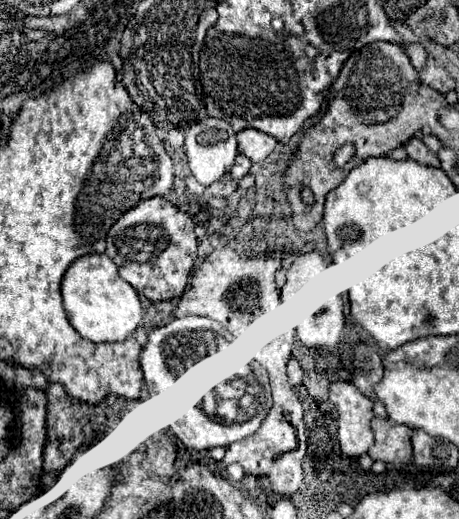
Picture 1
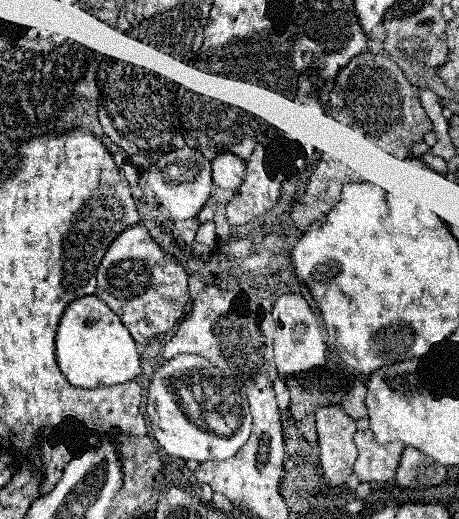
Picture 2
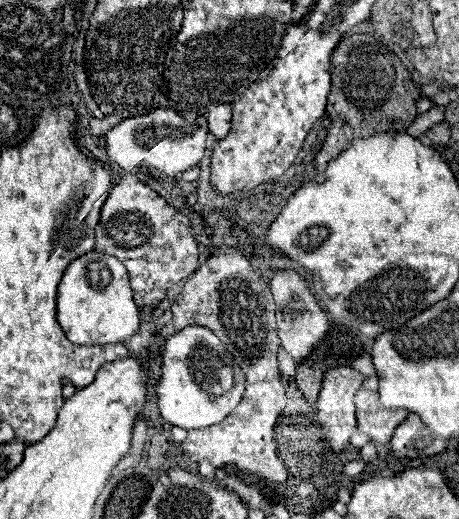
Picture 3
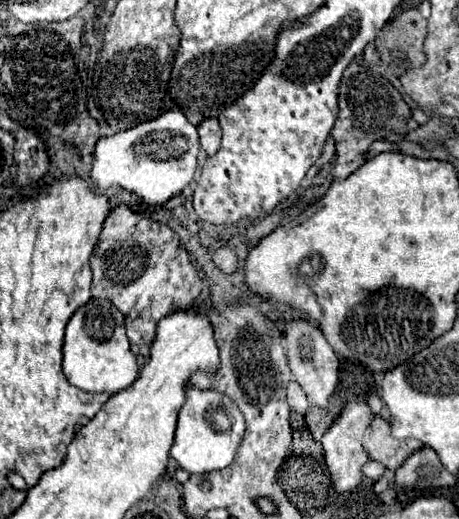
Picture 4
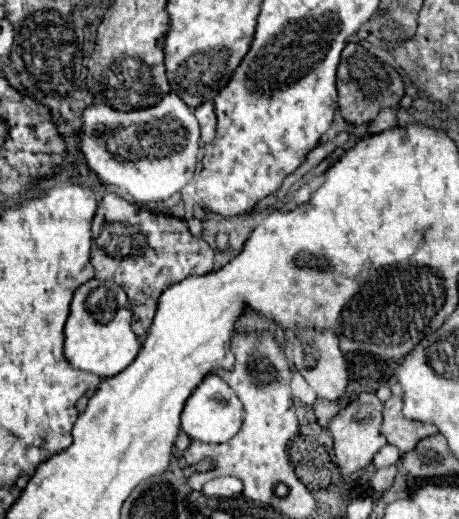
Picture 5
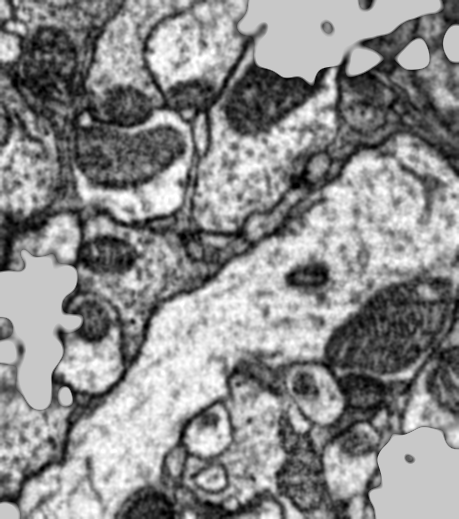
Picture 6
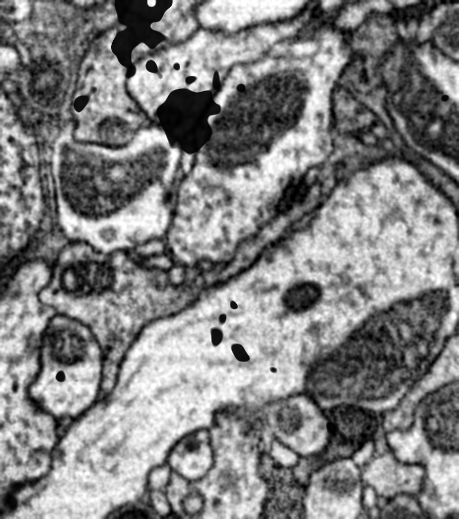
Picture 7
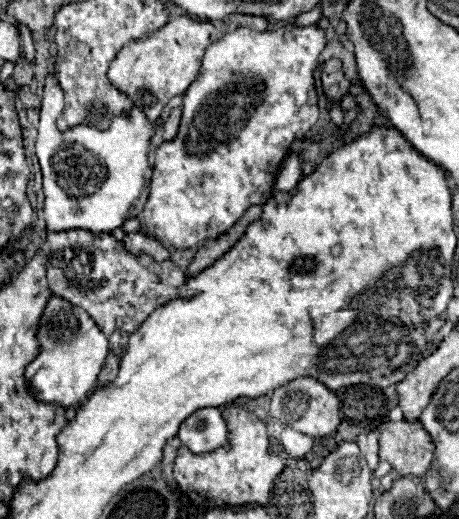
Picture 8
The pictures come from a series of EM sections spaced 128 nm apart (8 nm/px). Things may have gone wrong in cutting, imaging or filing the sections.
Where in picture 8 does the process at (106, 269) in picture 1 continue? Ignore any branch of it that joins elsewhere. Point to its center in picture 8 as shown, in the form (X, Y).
(72, 347)

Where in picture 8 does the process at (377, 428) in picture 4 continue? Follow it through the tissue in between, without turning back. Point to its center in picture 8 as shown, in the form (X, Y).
(406, 446)

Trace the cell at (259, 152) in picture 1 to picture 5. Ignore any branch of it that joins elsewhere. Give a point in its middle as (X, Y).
(204, 113)

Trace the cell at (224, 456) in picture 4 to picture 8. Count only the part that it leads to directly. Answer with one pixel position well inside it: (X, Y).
(206, 431)

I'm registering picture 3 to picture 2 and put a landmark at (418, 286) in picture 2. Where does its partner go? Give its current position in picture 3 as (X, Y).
(424, 239)

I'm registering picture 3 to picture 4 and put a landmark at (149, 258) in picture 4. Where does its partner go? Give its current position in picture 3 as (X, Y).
(149, 225)

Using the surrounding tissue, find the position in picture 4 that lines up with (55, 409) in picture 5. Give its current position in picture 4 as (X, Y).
(51, 425)

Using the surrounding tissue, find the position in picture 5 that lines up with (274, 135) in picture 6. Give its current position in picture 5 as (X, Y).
(275, 116)

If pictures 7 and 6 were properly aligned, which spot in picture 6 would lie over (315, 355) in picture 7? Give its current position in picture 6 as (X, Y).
(332, 329)

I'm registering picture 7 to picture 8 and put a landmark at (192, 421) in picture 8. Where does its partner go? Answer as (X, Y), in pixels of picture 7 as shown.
(184, 442)

